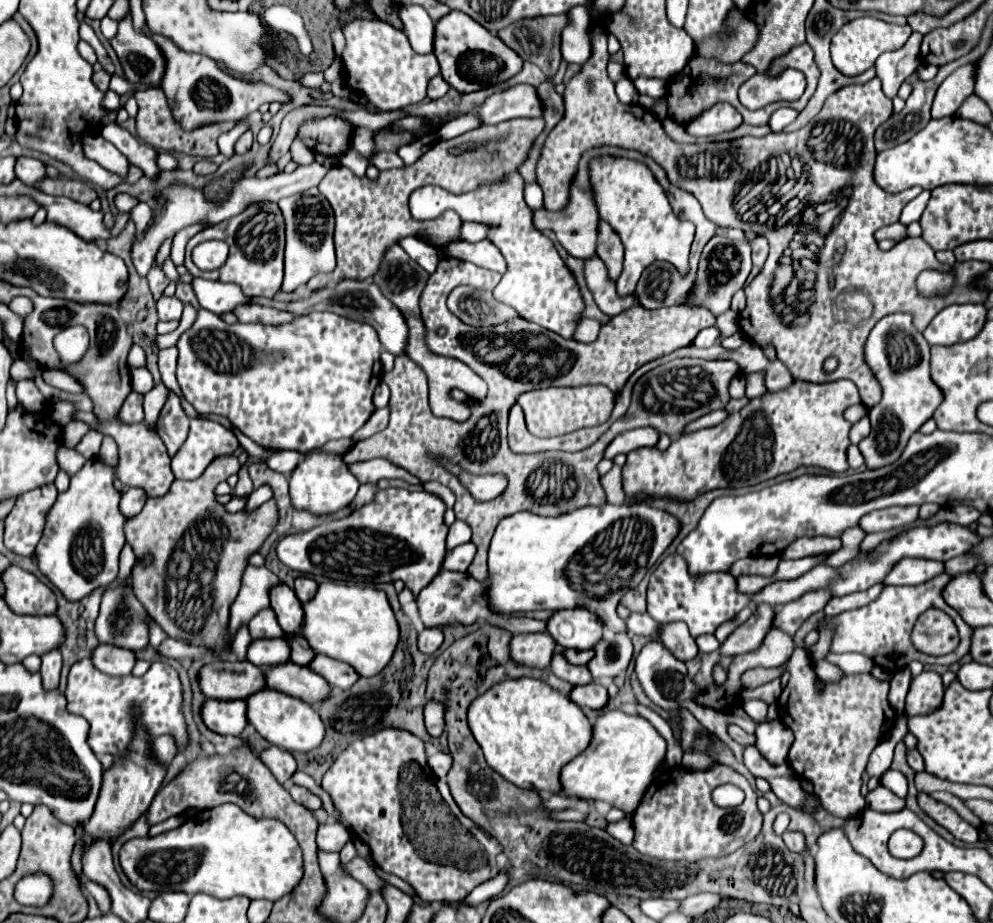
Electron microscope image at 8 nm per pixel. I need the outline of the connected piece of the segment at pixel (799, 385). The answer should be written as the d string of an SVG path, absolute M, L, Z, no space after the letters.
M794 381L788 389L766 393L754 397L744 405L738 413L732 413L728 421L722 421L716 427L700 429L694 433L680 435L666 451L658 451L656 447L642 447L628 453L628 461L622 469L624 477L624 491L632 493L646 493L652 497L678 497L678 499L694 499L700 493L718 489L718 487L750 487L762 481L774 479L778 475L790 473L798 467L820 467L834 473L844 473L848 469L846 449L850 445L848 431L850 423L844 419L844 411L860 403L858 389L852 381L834 381L824 385Z

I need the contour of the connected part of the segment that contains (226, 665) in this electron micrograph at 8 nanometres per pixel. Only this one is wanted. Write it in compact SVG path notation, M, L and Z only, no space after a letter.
M238 659L206 663L198 671L198 683L204 697L210 699L246 699L266 687L264 671Z

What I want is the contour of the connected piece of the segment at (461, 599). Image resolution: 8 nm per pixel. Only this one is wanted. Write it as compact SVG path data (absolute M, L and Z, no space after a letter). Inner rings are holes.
M440 571L434 579L432 579L432 583L430 585L426 585L422 591L420 591L420 595L418 595L418 599L416 599L416 603L418 603L418 613L420 613L420 619L422 619L422 623L424 623L424 627L446 627L446 625L472 625L472 623L476 623L476 621L480 621L480 619L484 619L486 623L492 623L494 627L500 627L500 629L506 629L506 631L510 631L512 635L516 635L516 633L538 633L538 631L546 631L546 621L539 621L533 618L525 617L525 619L520 619L520 617L512 617L512 615L500 615L500 613L494 613L490 607L488 607L488 601L486 601L486 593L488 593L488 585L486 583L480 583L480 581L476 581L476 579L472 579L468 573L456 573L456 571ZM456 587L460 589L458 591L458 595L456 597L452 597L452 591L456 591Z

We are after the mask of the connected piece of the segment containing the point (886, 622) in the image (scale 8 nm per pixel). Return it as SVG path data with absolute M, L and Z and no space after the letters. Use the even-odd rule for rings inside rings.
M940 573L934 579L930 579L922 585L914 585L914 587L894 587L894 585L890 585L890 587L884 587L882 593L878 595L878 599L874 599L870 605L846 611L846 613L842 613L834 619L824 619L822 625L836 623L836 633L834 633L834 639L832 639L832 645L830 645L830 653L860 653L860 655L870 657L876 665L888 669L890 673L902 671L910 661L920 661L924 665L952 665L954 661L962 659L970 651L972 627L968 627L960 619L960 615L944 603L942 589L948 581L950 581L950 575ZM932 607L940 607L940 611L950 615L952 621L956 623L958 631L960 631L960 643L958 643L956 651L952 651L950 655L938 655L938 657L936 655L924 655L922 651L916 651L916 647L910 641L910 633L912 633L916 619Z

